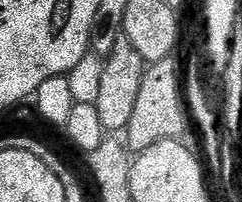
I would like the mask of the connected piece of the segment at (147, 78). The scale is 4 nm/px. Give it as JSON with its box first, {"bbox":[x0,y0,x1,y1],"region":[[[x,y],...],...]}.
{"bbox":[123,56,191,155],"region":[[[170,56],[162,62],[152,63],[143,76],[143,84],[139,87],[139,101],[135,104],[131,124],[127,124],[123,131],[124,141],[134,155],[139,155],[160,142],[180,139],[181,133],[190,129],[191,119],[183,93],[183,74],[180,69],[177,71],[175,59],[176,57]]]}

